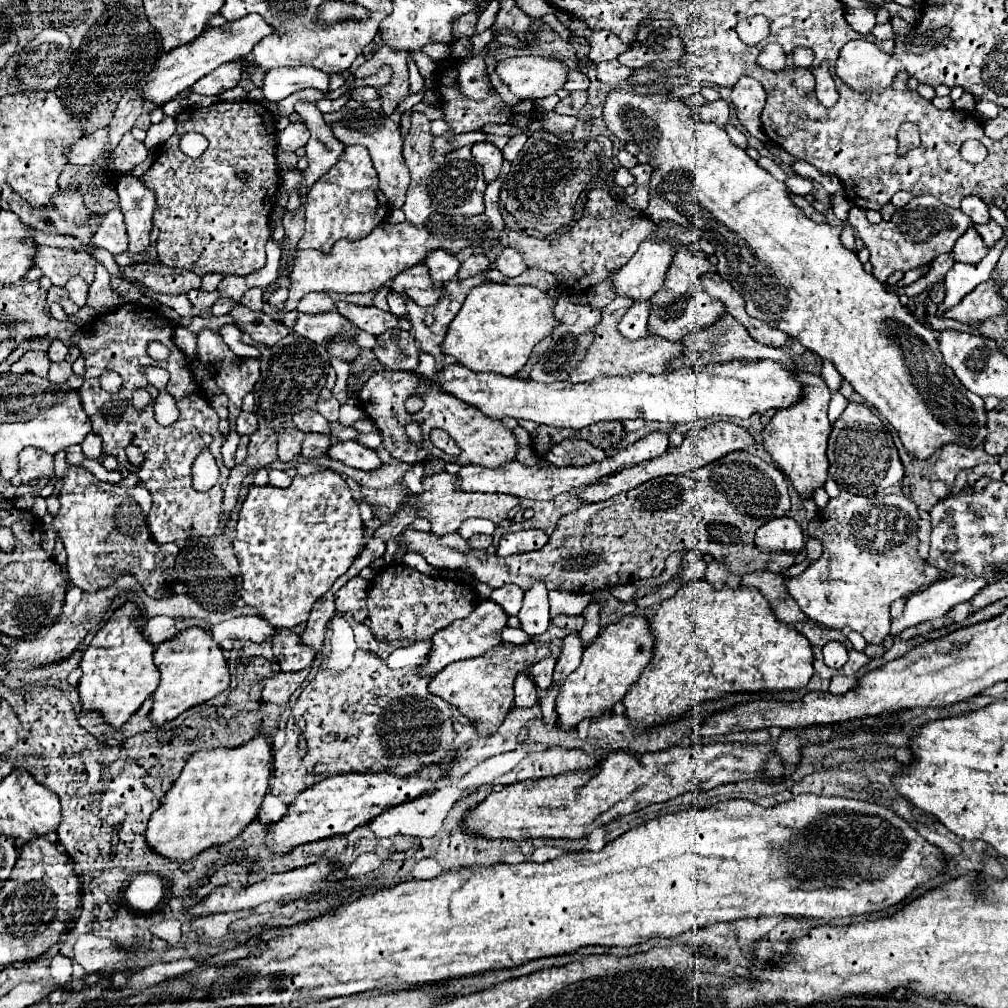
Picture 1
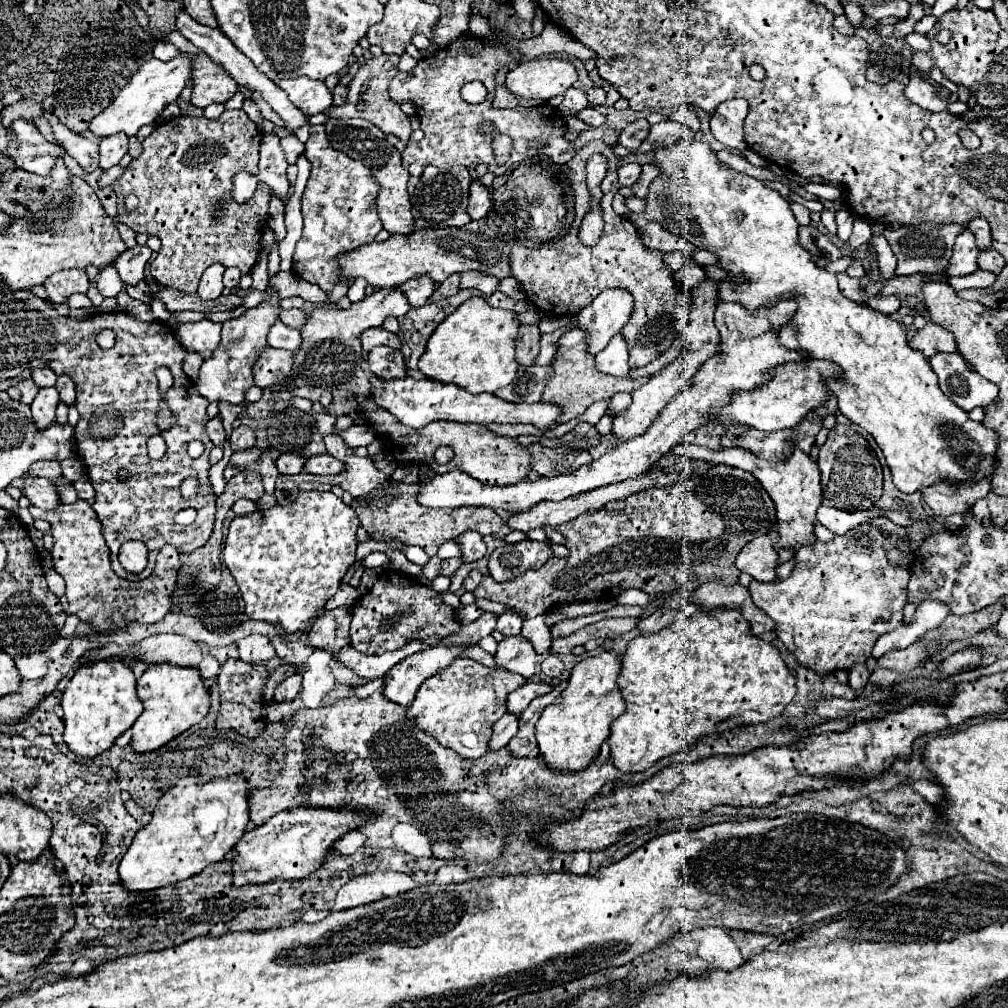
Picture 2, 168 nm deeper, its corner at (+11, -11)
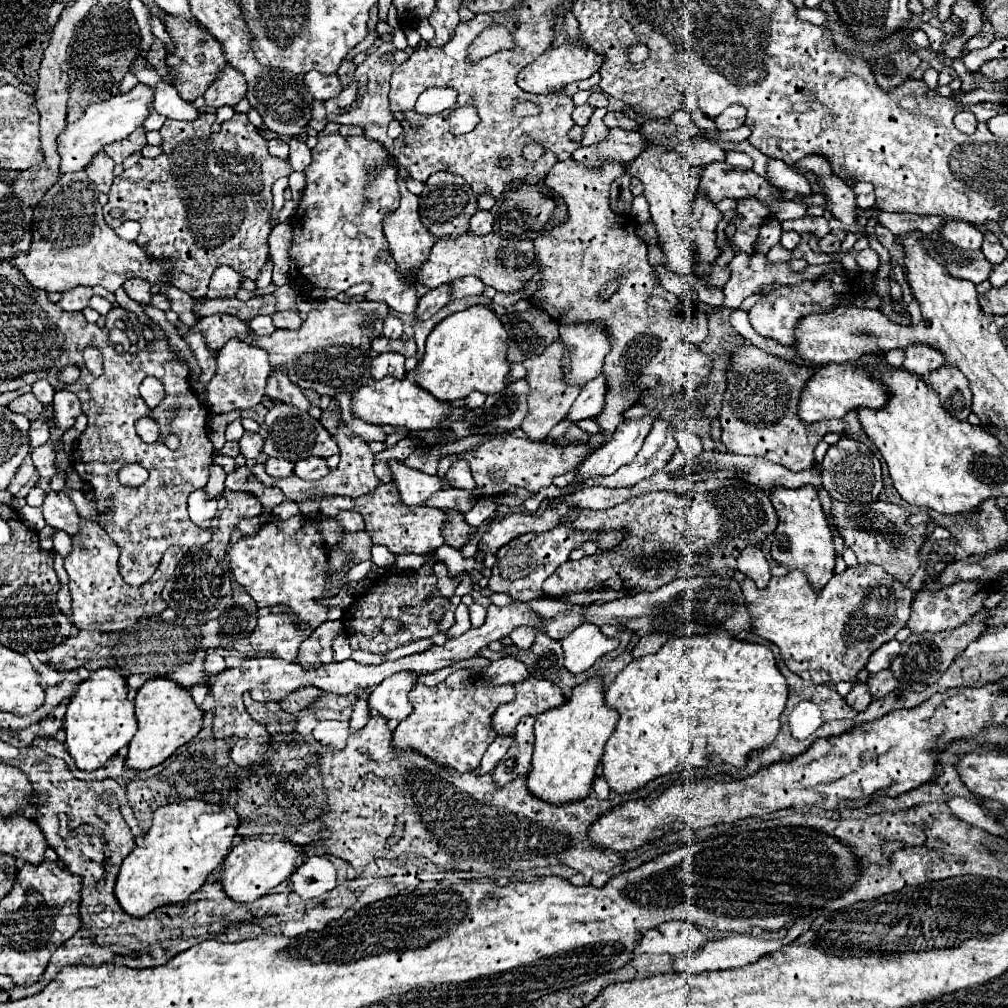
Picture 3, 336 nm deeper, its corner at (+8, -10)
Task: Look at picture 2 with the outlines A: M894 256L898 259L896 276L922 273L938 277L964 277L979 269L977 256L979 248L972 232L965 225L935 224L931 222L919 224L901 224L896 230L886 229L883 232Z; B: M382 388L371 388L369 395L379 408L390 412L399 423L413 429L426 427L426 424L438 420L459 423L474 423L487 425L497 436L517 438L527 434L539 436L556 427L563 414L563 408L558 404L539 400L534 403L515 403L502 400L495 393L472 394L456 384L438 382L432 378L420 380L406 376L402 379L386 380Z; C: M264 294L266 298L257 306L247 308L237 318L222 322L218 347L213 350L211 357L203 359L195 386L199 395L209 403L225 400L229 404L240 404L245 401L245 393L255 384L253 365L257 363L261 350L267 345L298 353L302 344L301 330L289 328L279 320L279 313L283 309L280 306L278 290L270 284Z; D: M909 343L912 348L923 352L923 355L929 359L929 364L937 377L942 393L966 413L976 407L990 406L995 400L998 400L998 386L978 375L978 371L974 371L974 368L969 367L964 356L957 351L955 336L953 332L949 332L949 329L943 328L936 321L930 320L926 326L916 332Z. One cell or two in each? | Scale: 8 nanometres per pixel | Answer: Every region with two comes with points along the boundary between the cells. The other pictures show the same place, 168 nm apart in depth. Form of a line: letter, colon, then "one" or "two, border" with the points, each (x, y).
A: two, border (965, 229), (953, 241), (950, 257), (943, 274)
B: two, border (487, 425), (492, 422), (531, 424), (540, 433)
C: two, border (278, 319), (269, 327), (266, 336), (267, 344)
D: two, border (956, 351), (938, 351), (929, 359)

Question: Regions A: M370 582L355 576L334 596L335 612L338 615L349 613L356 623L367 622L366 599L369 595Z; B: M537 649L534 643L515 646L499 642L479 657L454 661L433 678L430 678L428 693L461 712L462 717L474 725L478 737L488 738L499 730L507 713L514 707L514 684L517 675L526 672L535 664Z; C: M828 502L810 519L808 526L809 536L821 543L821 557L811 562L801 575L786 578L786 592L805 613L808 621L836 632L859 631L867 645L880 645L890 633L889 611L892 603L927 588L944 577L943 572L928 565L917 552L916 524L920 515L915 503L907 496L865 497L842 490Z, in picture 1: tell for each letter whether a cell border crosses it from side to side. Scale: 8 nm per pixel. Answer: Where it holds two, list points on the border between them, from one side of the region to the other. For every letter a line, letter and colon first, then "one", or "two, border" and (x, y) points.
A: one
B: one
C: one

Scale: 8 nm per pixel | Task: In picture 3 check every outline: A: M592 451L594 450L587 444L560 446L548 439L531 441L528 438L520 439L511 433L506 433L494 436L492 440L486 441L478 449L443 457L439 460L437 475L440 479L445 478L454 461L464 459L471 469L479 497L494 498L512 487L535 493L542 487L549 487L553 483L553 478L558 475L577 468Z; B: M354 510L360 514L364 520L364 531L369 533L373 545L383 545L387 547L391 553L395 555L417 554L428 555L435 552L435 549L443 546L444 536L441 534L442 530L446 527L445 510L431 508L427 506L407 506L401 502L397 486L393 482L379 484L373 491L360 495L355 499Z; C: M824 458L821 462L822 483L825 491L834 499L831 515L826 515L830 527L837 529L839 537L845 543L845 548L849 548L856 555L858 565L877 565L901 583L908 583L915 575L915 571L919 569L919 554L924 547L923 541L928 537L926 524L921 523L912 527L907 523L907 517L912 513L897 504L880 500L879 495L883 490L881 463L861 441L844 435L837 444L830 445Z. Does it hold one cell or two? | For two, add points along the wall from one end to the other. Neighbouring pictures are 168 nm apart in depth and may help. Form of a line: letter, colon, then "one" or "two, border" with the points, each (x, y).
A: one
B: one
C: two, border (879, 500), (877, 499), (863, 505), (861, 503), (834, 501)

